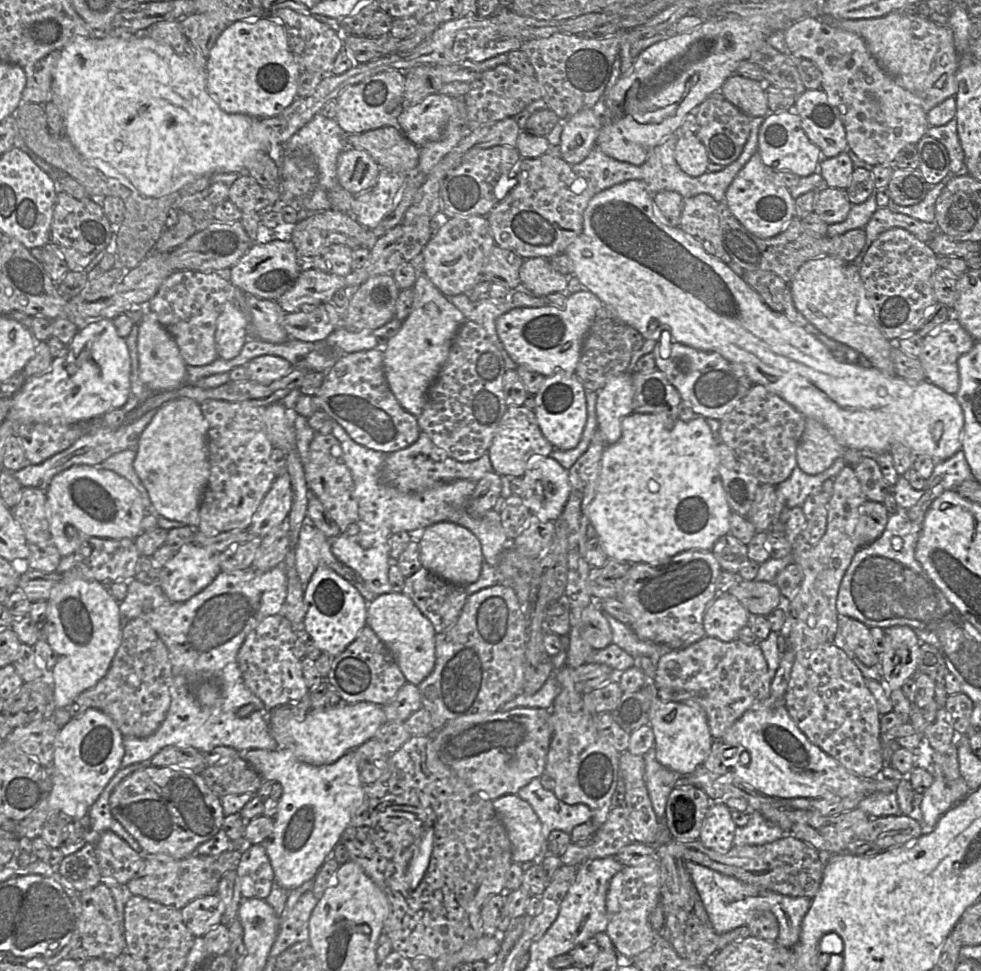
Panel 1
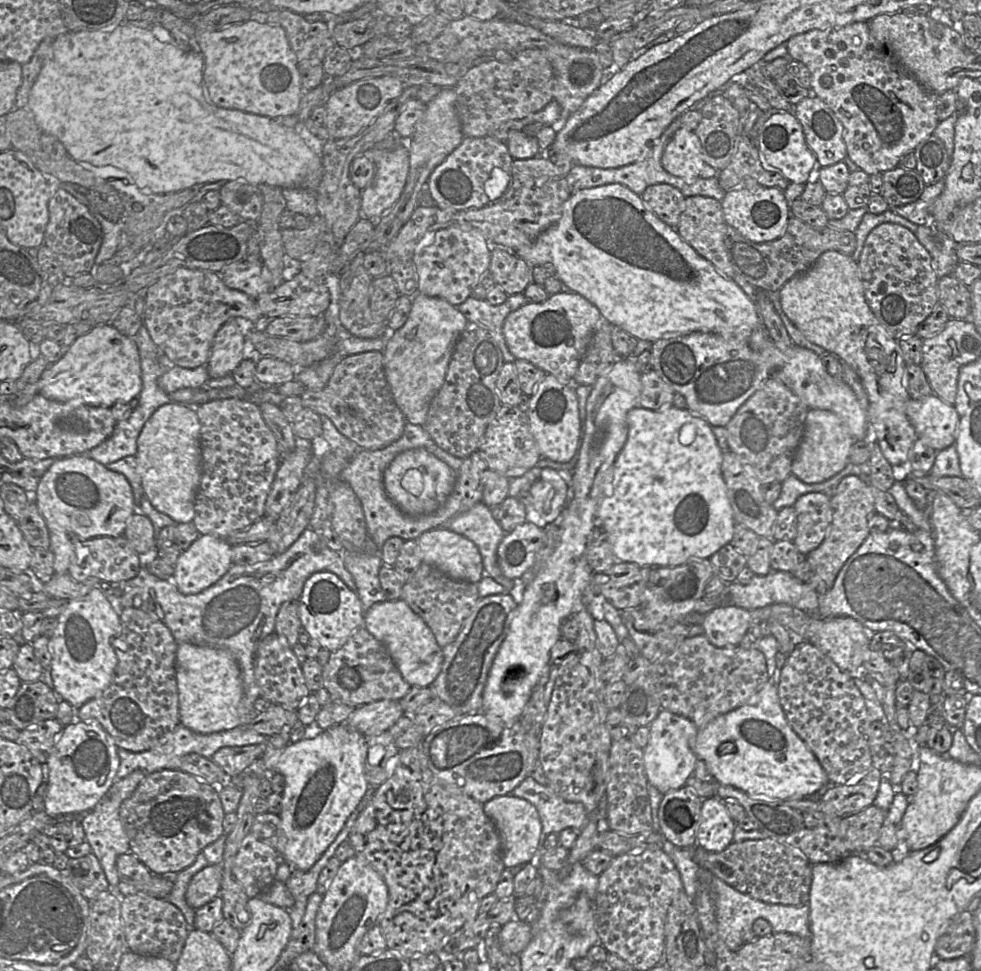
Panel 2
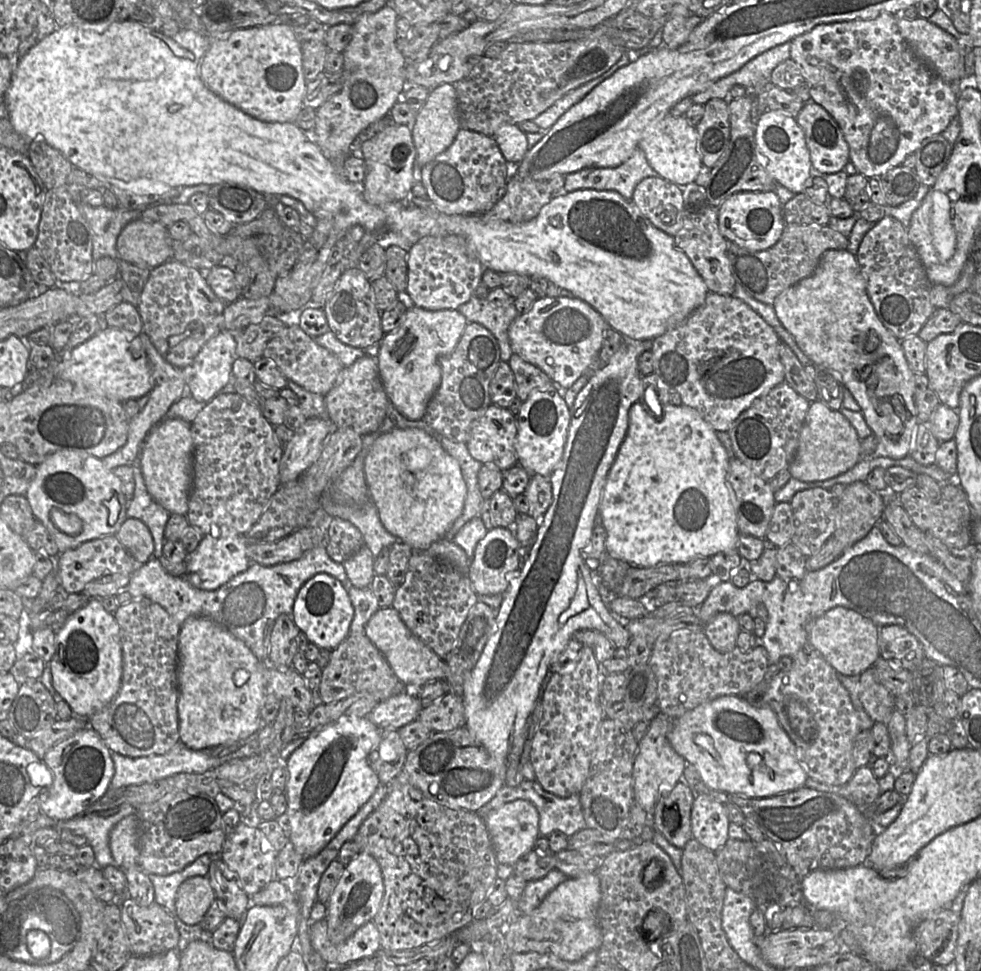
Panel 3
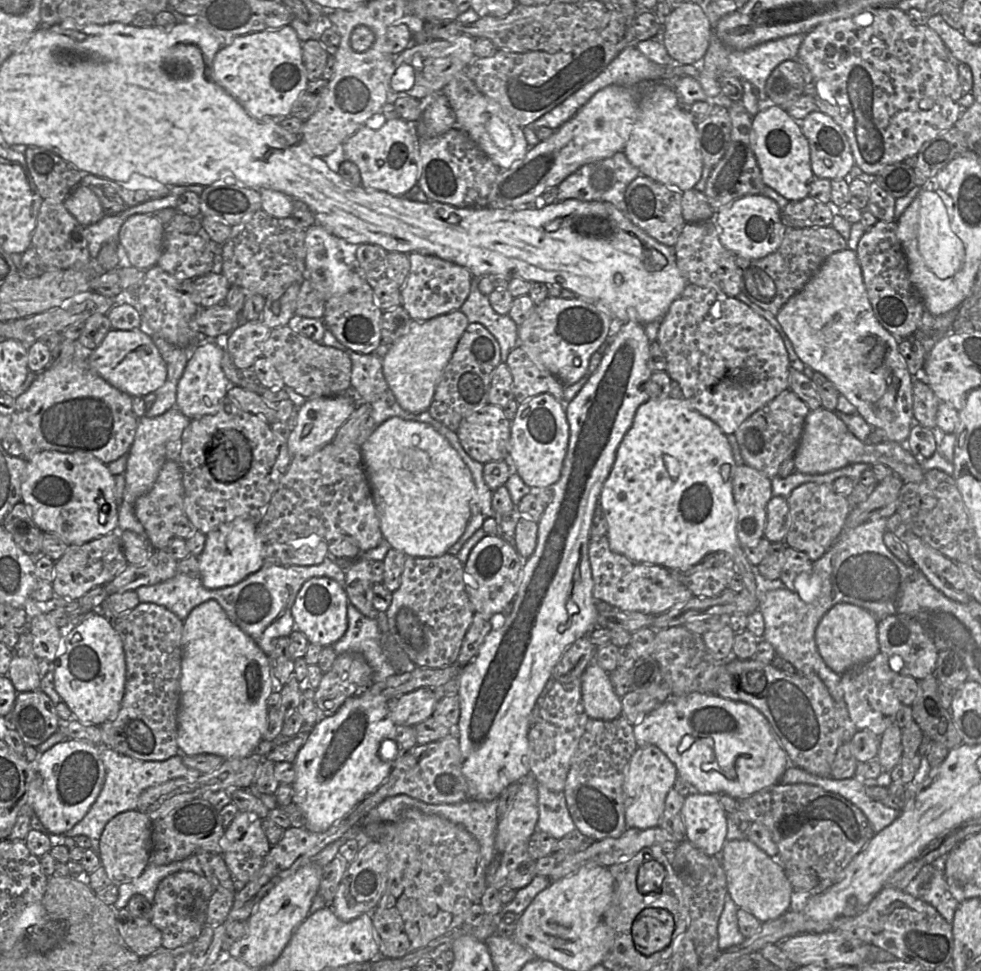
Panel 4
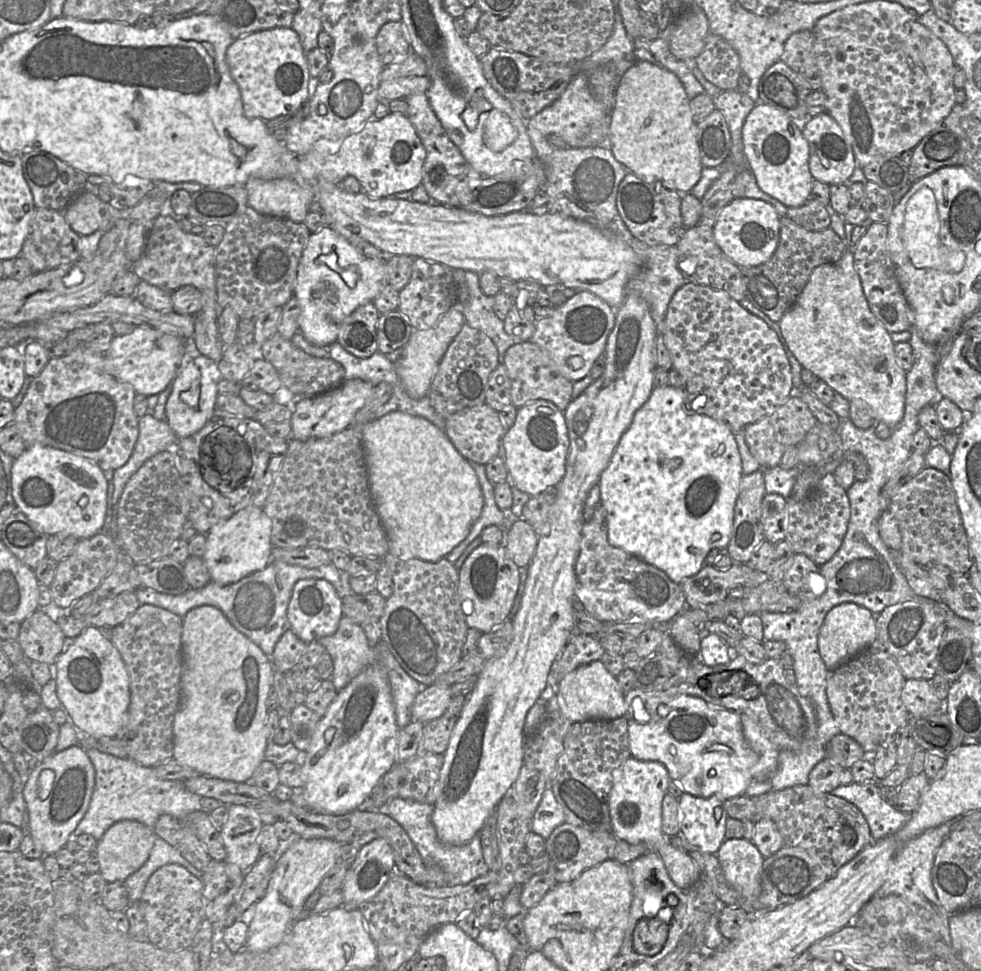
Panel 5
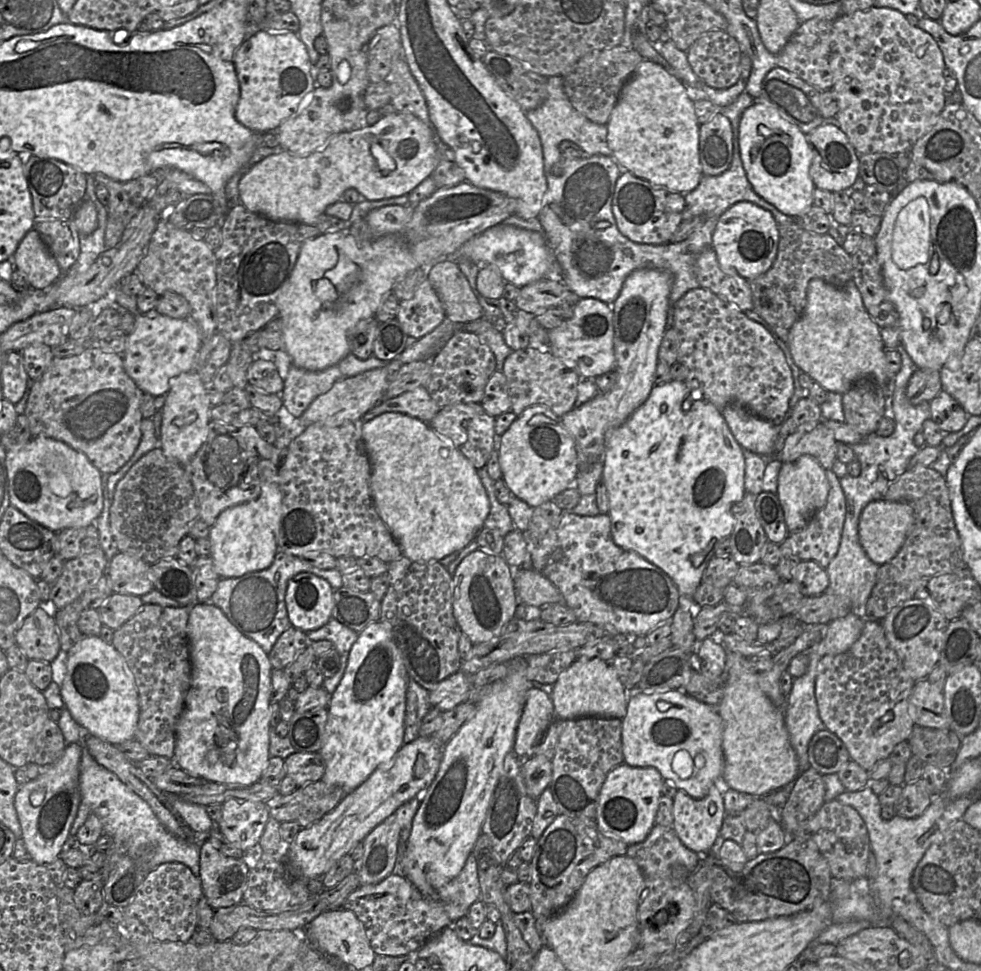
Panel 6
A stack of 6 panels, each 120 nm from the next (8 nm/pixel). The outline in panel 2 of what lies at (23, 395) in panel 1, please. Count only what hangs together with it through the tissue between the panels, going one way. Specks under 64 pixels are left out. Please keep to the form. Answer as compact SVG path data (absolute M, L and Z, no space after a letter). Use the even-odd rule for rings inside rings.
M111 324L98 325L77 338L65 349L60 360L49 365L39 380L39 394L58 402L82 402L95 407L112 408L117 403L130 403L142 390L141 361L133 338L120 333Z

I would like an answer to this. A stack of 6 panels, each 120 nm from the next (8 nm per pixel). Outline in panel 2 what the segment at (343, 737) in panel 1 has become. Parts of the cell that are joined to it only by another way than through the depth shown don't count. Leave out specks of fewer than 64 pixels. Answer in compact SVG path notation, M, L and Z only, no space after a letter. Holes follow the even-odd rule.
M384 699L355 708L345 723L367 738L388 731L403 715L398 700Z

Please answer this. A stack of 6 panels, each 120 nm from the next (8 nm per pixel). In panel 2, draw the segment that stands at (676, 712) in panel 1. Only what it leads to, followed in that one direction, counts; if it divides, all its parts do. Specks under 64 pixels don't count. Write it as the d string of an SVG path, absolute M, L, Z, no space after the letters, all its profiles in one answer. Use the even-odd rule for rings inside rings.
M661 709L649 727L649 739L643 748L643 762L647 781L662 794L683 787L693 775L697 756L693 751L699 728L689 719Z

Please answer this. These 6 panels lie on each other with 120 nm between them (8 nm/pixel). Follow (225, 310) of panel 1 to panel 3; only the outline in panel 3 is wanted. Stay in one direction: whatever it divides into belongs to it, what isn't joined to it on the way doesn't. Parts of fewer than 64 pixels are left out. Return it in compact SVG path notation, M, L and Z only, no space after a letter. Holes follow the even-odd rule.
M222 329L206 342L192 364L187 394L200 403L208 403L232 382L232 367L236 360L236 340L230 331Z

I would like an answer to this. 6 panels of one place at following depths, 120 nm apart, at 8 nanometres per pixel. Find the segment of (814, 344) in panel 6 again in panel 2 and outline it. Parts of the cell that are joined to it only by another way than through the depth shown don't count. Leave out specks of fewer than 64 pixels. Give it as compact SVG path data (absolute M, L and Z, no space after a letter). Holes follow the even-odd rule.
M826 251L809 269L787 281L780 288L778 296L783 312L808 341L846 362L857 373L868 398L869 435L892 466L906 463L918 438L906 414L906 405L910 398L904 384L906 362L898 340L879 322L866 302L857 261L838 251Z

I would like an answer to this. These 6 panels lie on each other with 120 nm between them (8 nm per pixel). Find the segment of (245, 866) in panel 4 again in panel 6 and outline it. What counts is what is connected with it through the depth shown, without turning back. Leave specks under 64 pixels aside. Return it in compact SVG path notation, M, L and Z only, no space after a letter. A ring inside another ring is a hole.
M231 798L222 804L221 820L215 825L228 842L255 853L269 819L266 802Z

